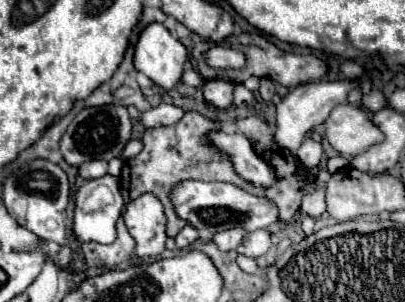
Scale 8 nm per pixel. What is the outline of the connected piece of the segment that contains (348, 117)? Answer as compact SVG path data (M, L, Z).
M355 105L335 107L325 121L325 135L343 157L357 157L371 145L383 141L383 133L375 127L367 111Z

